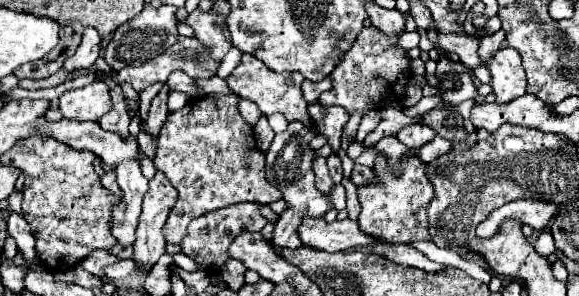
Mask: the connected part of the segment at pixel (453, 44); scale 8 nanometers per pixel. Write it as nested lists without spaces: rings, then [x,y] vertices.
[[[438,35],[438,43],[444,51],[448,53],[456,53],[460,57],[460,61],[464,65],[468,65],[470,69],[476,69],[482,63],[480,55],[478,55],[478,47],[480,47],[480,41],[472,39],[472,37],[466,37],[466,35]]]

